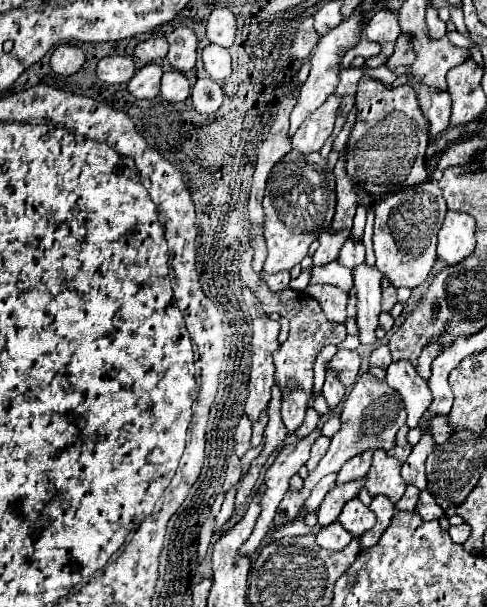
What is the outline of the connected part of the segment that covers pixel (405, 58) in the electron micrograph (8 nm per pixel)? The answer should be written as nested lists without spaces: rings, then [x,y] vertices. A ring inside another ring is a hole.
[[[401,33],[397,43],[395,43],[395,53],[389,57],[387,67],[395,69],[397,65],[405,65],[409,67],[415,61],[415,51],[413,51],[413,37]]]

